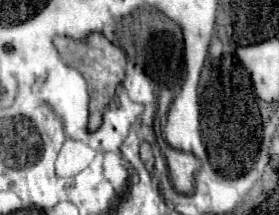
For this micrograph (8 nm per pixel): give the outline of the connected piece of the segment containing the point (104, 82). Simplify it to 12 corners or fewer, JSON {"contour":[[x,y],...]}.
{"contour":[[102,34],[56,38],[60,58],[90,90],[88,130],[102,124],[126,54]]}

